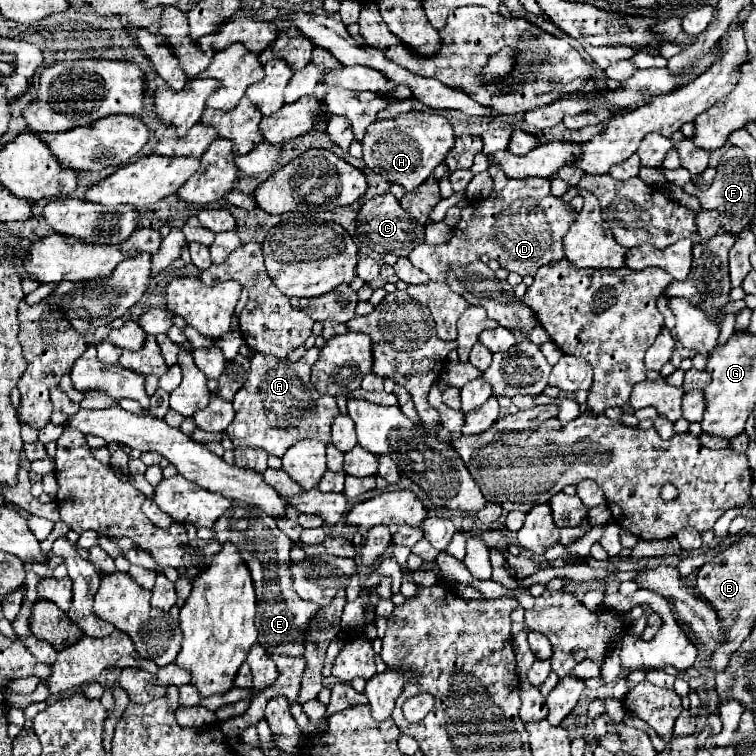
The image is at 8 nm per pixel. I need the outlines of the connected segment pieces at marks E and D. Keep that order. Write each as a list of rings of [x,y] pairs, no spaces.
[[[234,504],[218,522],[212,526],[216,532],[216,540],[220,544],[232,542],[238,546],[242,554],[242,562],[246,562],[254,588],[256,588],[256,628],[258,628],[258,644],[262,644],[268,654],[284,654],[284,656],[302,656],[304,642],[302,636],[308,628],[308,620],[316,614],[318,606],[314,602],[304,602],[292,588],[290,578],[290,538],[276,528],[274,518],[262,514],[256,506]]]
[[[490,166],[488,172],[494,178],[494,192],[486,200],[472,200],[464,210],[460,224],[452,228],[452,238],[442,246],[418,244],[408,260],[422,272],[430,276],[426,286],[408,286],[408,294],[430,308],[436,322],[440,340],[456,340],[456,320],[469,304],[462,296],[452,294],[446,284],[446,268],[452,264],[476,262],[482,254],[498,260],[504,270],[516,272],[520,276],[534,276],[540,266],[558,262],[564,258],[562,238],[570,224],[574,224],[576,214],[570,210],[568,202],[550,194],[550,180],[526,178],[510,180],[498,166]]]

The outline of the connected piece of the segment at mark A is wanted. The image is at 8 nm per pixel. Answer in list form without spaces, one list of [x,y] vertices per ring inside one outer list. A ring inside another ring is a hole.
[[[314,346],[298,362],[253,354],[250,374],[244,386],[234,396],[234,422],[226,434],[236,448],[262,448],[272,456],[282,458],[286,450],[304,438],[316,438],[330,444],[330,426],[338,416],[338,406],[332,396],[320,396],[310,382],[310,368],[318,360],[320,350]]]

